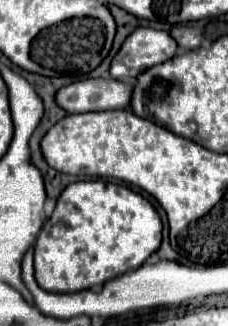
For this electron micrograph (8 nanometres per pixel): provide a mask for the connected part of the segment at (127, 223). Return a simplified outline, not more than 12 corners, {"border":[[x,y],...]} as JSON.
{"border":[[67,186],[35,242],[35,280],[79,292],[161,244],[141,194]]}

